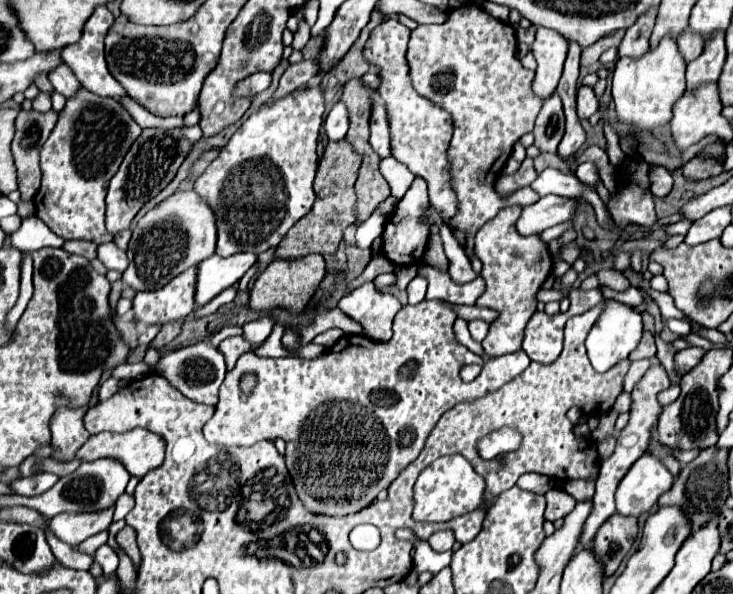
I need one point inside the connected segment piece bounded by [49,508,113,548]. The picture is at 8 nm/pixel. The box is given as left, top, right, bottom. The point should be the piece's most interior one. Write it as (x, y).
(72, 529)

